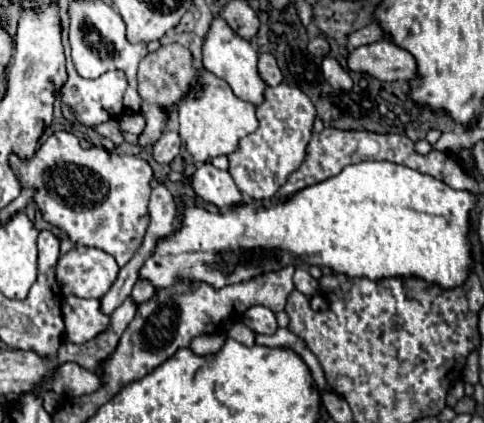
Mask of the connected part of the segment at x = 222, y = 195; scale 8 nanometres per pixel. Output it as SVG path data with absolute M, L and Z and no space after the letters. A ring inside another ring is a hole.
M211 162L197 166L191 188L199 198L215 204L217 208L227 208L227 204L235 204L235 200L241 200L241 192L235 186L231 174L217 170Z

